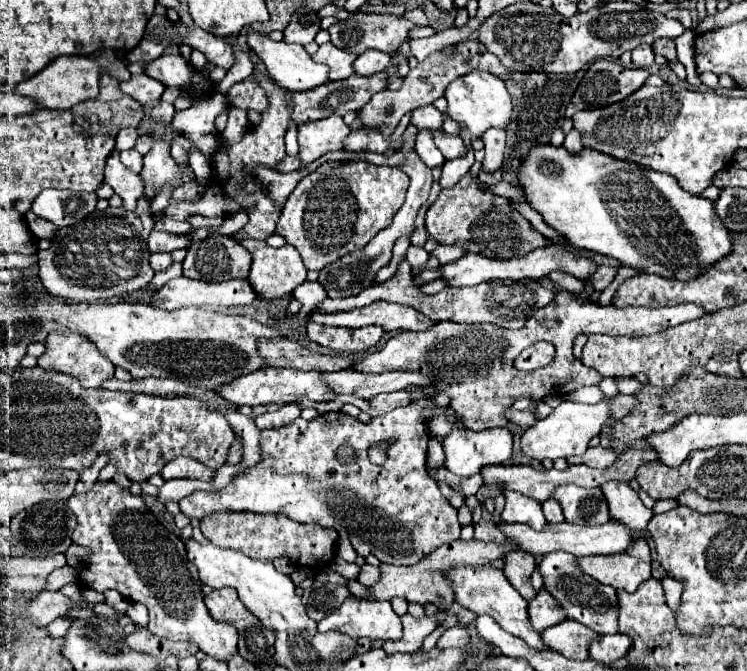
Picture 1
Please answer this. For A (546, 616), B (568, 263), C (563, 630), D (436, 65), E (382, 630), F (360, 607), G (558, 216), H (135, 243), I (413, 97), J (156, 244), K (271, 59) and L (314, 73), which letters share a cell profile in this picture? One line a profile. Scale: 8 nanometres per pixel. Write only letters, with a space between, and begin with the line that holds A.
A
B
C
D I
E F
G
H
J
K L

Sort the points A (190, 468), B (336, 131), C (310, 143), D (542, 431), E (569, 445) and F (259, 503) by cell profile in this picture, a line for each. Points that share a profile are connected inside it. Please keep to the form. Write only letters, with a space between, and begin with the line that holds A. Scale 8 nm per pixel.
A
B C
D E
F

